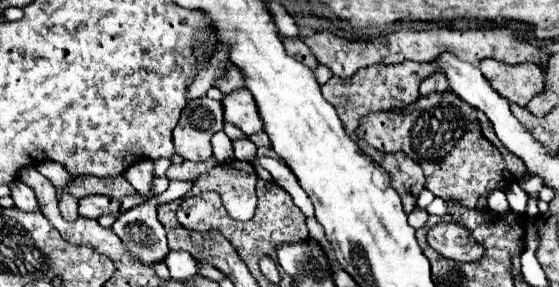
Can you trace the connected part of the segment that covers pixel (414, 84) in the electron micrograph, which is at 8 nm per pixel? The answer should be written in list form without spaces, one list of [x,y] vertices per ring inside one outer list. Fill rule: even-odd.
[[[400,62],[400,64],[392,64],[392,66],[368,66],[368,68],[362,68],[358,70],[352,78],[348,80],[340,80],[340,78],[330,78],[324,86],[322,86],[322,96],[336,108],[342,124],[344,124],[344,130],[348,132],[348,136],[352,136],[352,140],[358,142],[360,150],[364,154],[370,156],[370,146],[360,142],[356,138],[356,128],[358,128],[358,122],[360,118],[370,112],[370,110],[400,110],[400,108],[406,108],[410,104],[414,104],[420,94],[418,94],[418,86],[420,82],[424,80],[424,76],[432,74],[432,72],[438,72],[438,66],[434,62],[428,62],[428,64],[420,64],[420,62]]]

